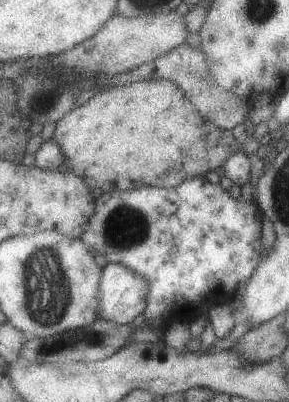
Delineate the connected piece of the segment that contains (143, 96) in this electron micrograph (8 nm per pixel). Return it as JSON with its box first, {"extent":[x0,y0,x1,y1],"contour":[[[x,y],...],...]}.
{"extent":[52,78,240,193],"contour":[[[154,78],[97,91],[87,102],[56,122],[52,139],[61,145],[66,165],[85,177],[91,189],[100,188],[104,193],[132,191],[141,186],[173,188],[181,181],[214,171],[229,155],[240,151],[239,140],[232,136],[231,130],[223,130],[203,118],[174,82]]]}

